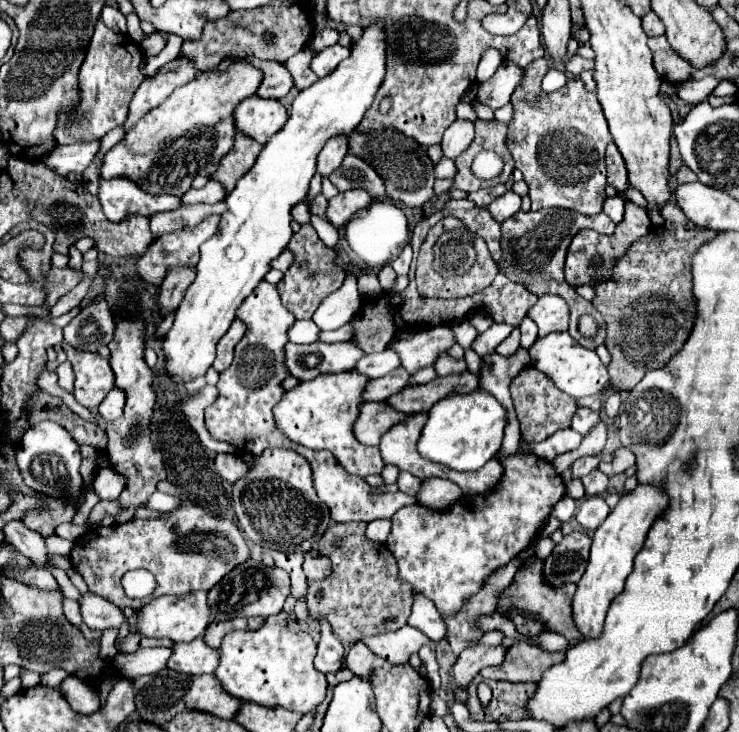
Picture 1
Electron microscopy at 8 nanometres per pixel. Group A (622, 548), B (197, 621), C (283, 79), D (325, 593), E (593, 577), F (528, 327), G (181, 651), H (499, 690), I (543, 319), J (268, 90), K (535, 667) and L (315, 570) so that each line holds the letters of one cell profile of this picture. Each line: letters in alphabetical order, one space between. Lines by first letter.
A E
B
C J
D
F
G
H
I
K
L

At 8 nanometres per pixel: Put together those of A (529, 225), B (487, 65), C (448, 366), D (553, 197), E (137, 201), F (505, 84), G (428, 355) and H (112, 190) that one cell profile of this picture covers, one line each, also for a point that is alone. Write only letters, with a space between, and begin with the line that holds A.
A
B
C
D
E H
F
G

